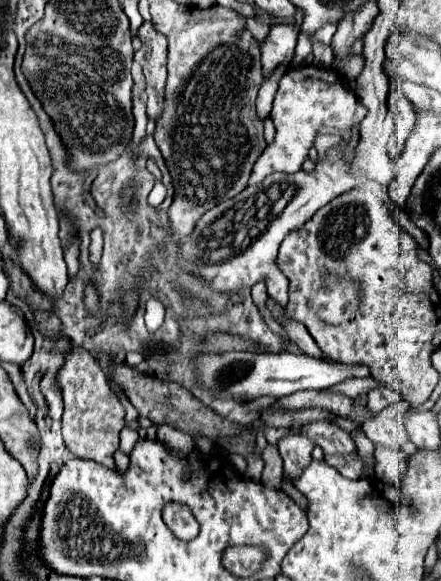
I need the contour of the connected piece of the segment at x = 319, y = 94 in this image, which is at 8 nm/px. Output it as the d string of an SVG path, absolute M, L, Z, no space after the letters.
M314 65L288 69L282 75L282 79L278 81L274 107L270 113L270 119L276 127L276 137L274 143L268 145L258 157L248 181L250 185L258 185L266 175L274 171L286 171L286 173L300 171L316 135L324 125L342 131L346 129L352 131L356 125L362 123L362 119L368 115L368 109L358 101L356 93L348 85L344 85L344 81L346 79L338 75L334 69Z

